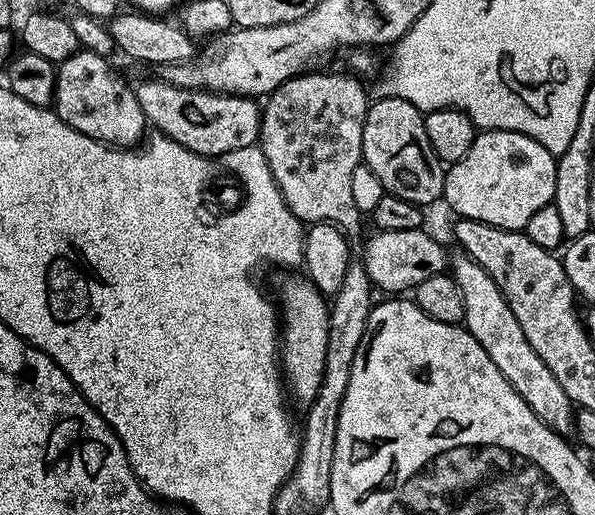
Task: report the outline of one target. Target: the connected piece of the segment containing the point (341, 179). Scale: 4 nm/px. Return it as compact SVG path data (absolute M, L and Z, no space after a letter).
M308 72L300 74L297 78L290 78L285 84L278 86L271 95L266 99L265 105L262 107L263 123L259 129L258 145L263 148L265 160L269 160L269 168L273 172L273 176L277 180L279 190L283 194L283 198L289 204L289 208L304 223L314 224L316 222L331 222L334 226L338 226L344 234L354 236L359 230L359 219L361 213L357 205L353 202L352 195L352 177L353 170L361 164L363 156L363 125L365 124L365 116L367 115L367 107L369 105L369 97L363 91L363 86L358 82L358 77L350 78L347 74L319 74L320 72Z

